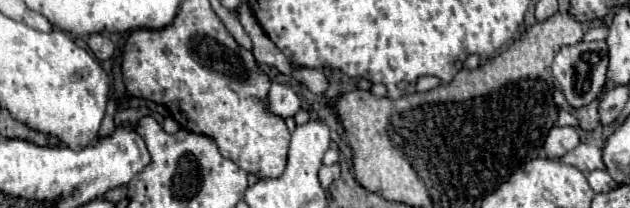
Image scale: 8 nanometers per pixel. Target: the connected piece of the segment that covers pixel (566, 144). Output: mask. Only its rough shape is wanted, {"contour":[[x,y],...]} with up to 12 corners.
{"contour":[[554,126],[544,142],[548,158],[558,160],[580,144],[572,126]]}

